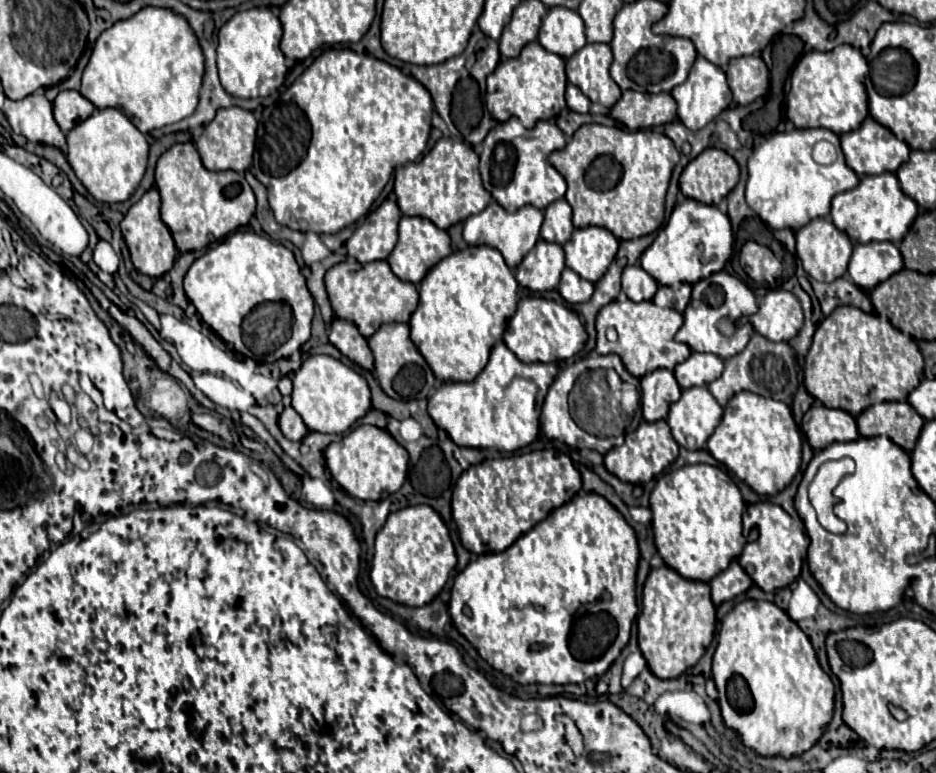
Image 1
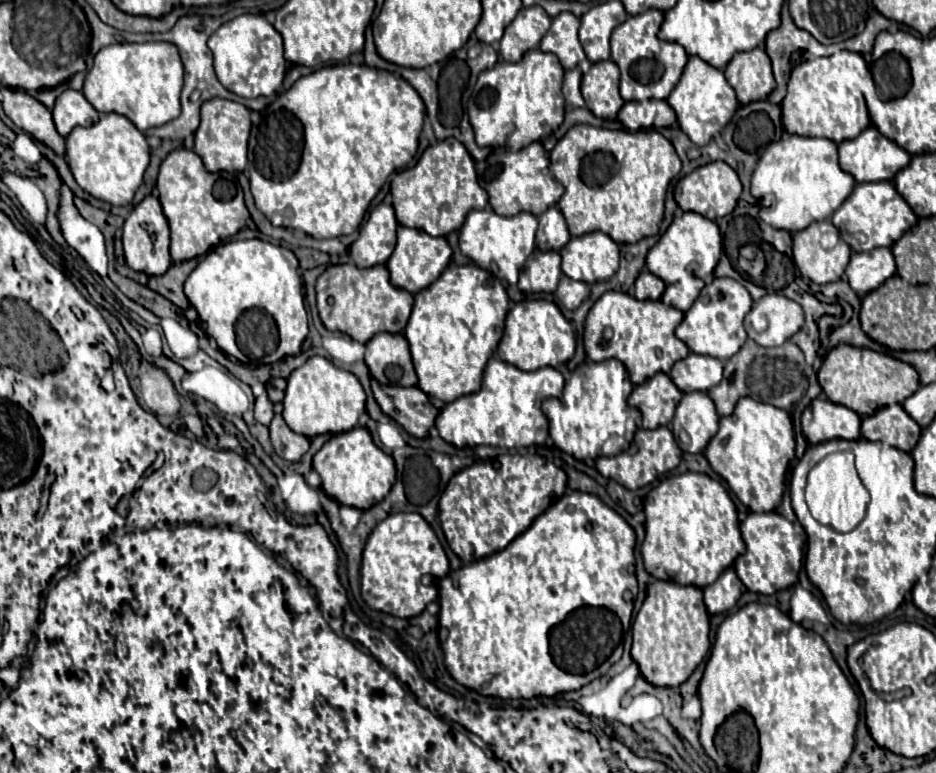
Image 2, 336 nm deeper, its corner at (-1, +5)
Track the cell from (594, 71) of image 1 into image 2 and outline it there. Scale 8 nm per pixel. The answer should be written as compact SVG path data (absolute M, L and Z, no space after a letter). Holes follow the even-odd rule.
M602 60L590 64L588 72L582 76L582 96L586 106L598 118L614 120L624 100L618 92L620 70L612 60Z

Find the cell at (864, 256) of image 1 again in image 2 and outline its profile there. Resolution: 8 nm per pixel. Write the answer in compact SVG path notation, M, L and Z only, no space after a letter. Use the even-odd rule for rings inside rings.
M874 248L870 252L854 252L846 266L846 276L852 290L864 296L896 274L896 264L890 248Z

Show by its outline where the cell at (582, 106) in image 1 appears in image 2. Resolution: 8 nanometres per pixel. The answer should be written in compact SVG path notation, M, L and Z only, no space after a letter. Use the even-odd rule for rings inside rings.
M580 68L566 70L562 92L564 92L564 100L572 106L584 106L584 98L580 94L580 80L582 80L582 70Z

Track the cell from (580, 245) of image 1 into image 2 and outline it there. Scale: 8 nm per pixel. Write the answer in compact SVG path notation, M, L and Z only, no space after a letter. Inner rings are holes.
M590 232L576 238L560 250L562 272L574 280L608 280L618 270L618 244L604 232Z

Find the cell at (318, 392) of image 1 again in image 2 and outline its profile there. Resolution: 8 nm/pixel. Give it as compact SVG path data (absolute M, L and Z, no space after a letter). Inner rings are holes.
M312 356L290 374L282 404L282 416L286 424L294 432L314 438L318 434L338 434L352 430L358 422L358 416L366 410L366 394L352 372L336 368L330 360L322 356Z

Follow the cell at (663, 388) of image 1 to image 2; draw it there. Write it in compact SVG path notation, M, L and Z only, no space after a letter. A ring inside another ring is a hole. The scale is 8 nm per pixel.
M658 372L650 380L638 384L630 394L630 404L642 414L642 428L658 428L670 424L674 410L682 398L678 386L668 374Z

